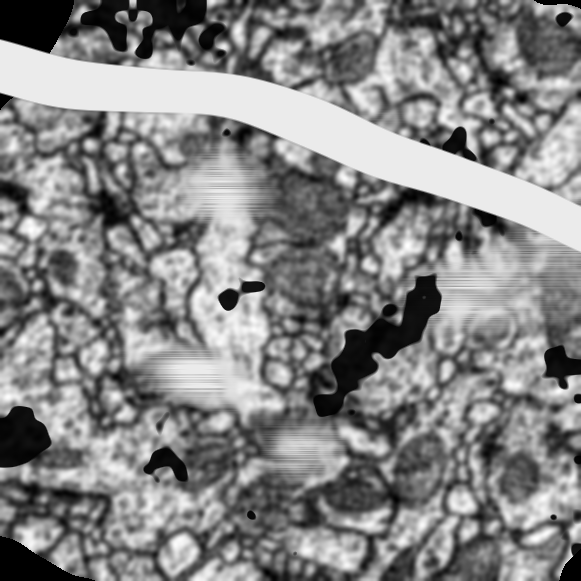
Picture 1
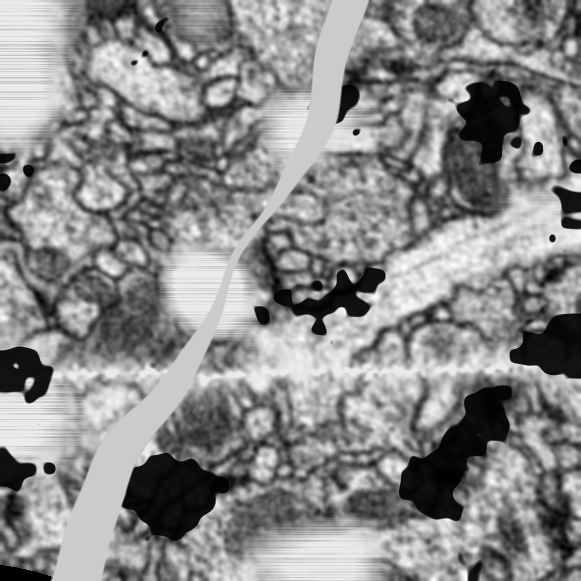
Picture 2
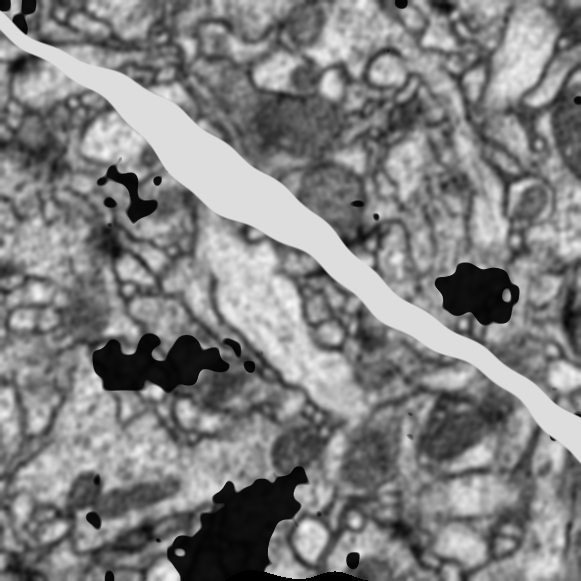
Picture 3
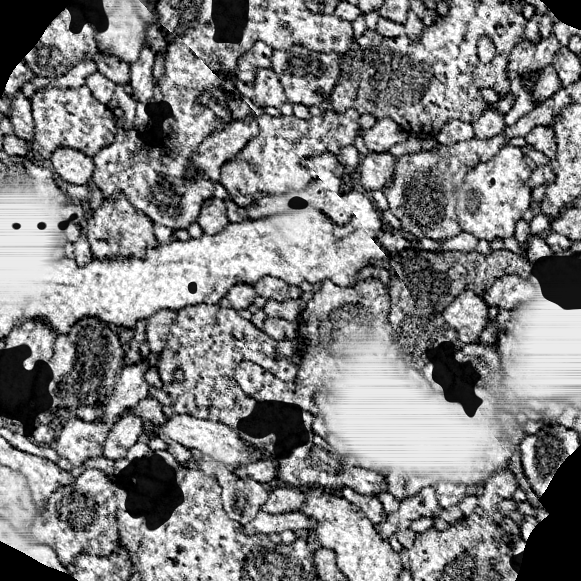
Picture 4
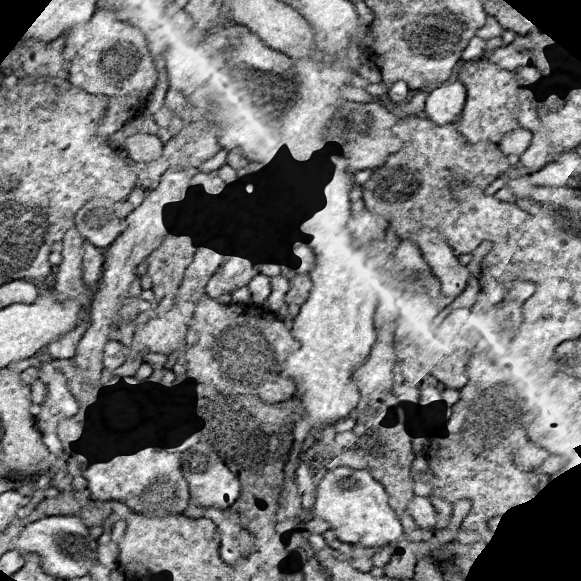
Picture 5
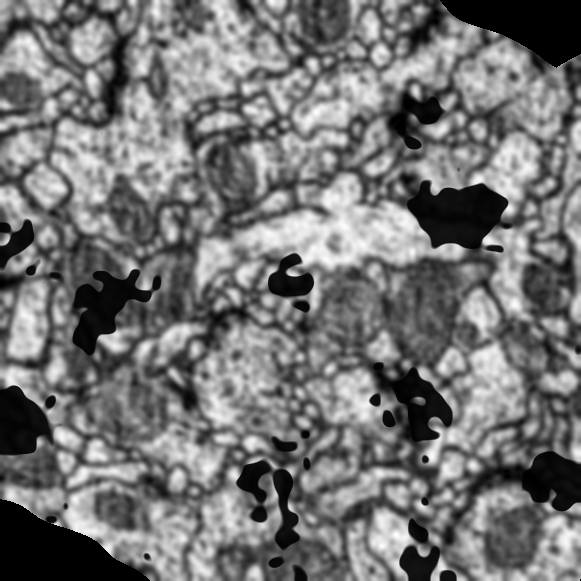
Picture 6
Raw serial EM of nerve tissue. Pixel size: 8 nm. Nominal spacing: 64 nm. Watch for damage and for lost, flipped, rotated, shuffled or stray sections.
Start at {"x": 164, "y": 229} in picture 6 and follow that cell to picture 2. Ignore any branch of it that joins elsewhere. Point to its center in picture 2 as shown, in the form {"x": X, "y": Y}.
{"x": 392, "y": 350}

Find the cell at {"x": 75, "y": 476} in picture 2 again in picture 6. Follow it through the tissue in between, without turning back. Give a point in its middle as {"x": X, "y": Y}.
{"x": 556, "y": 163}

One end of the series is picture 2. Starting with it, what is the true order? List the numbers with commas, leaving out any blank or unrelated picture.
2, 4, 5, 3, 1, 6

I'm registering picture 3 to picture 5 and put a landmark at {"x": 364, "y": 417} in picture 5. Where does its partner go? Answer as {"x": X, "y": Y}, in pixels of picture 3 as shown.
{"x": 177, "y": 262}

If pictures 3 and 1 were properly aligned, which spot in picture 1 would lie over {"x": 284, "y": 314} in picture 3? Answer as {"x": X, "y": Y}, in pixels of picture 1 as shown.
{"x": 248, "y": 337}

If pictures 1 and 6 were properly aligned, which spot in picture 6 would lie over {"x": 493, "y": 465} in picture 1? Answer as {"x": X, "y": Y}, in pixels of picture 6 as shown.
{"x": 128, "y": 483}

